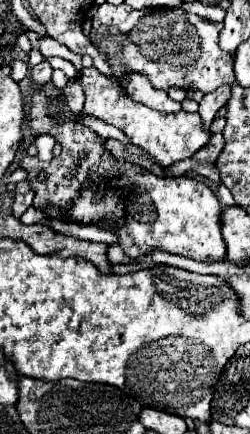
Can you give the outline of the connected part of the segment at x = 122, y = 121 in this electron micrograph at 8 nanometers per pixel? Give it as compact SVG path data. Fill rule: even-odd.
M96 67L82 69L78 73L78 79L80 79L80 83L84 87L84 93L86 93L84 113L94 115L94 117L122 129L134 145L138 145L146 153L150 153L156 159L156 163L162 165L162 167L168 167L174 161L192 157L210 139L210 131L204 131L204 123L200 123L198 112L186 113L186 111L180 111L180 113L168 115L168 113L152 111L144 103L136 103L134 99L128 99L124 95L124 91L120 89L120 85L114 79L108 79L106 75L102 75Z

